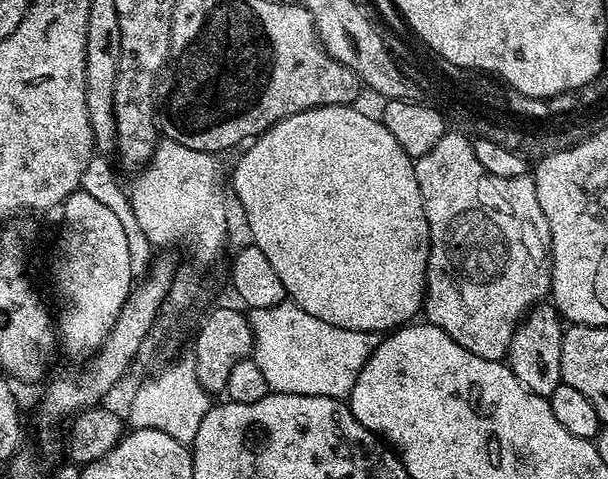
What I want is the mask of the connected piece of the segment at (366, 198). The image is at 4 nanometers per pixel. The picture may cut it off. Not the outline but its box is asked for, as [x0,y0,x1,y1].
[232,105,430,333]

